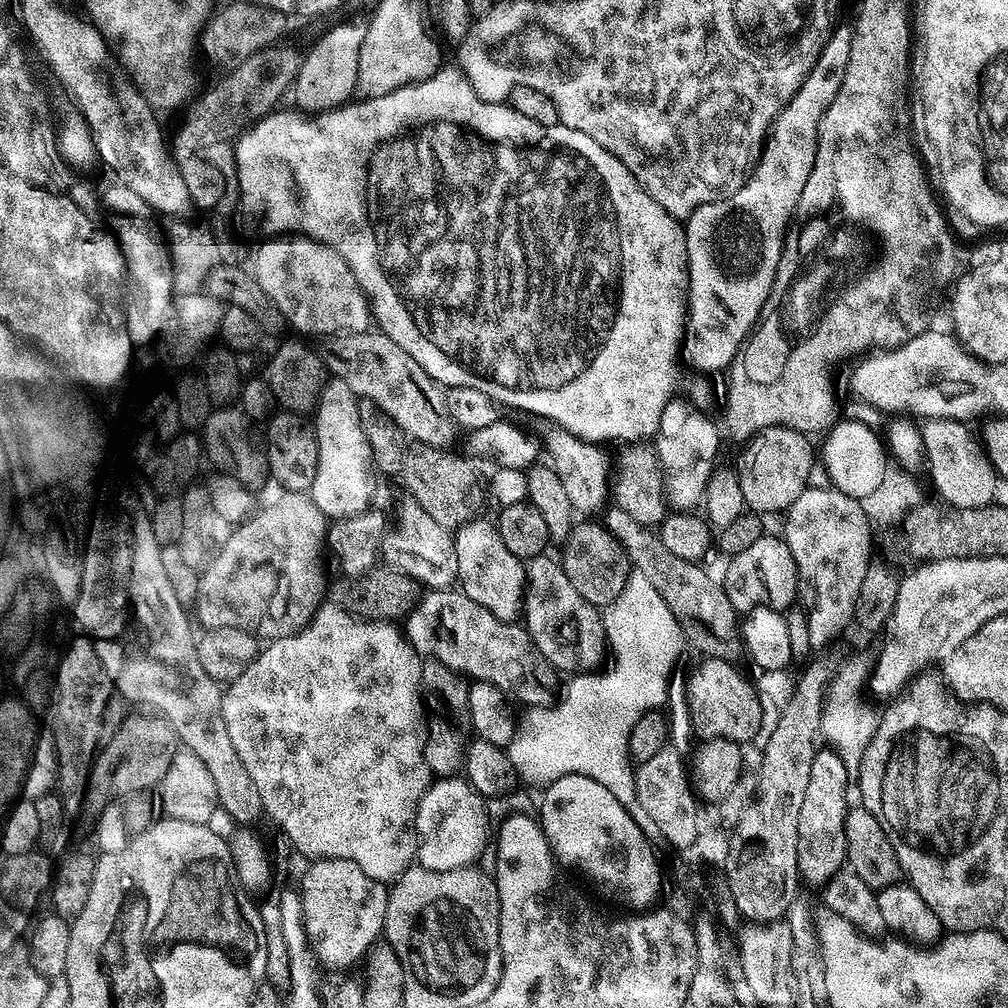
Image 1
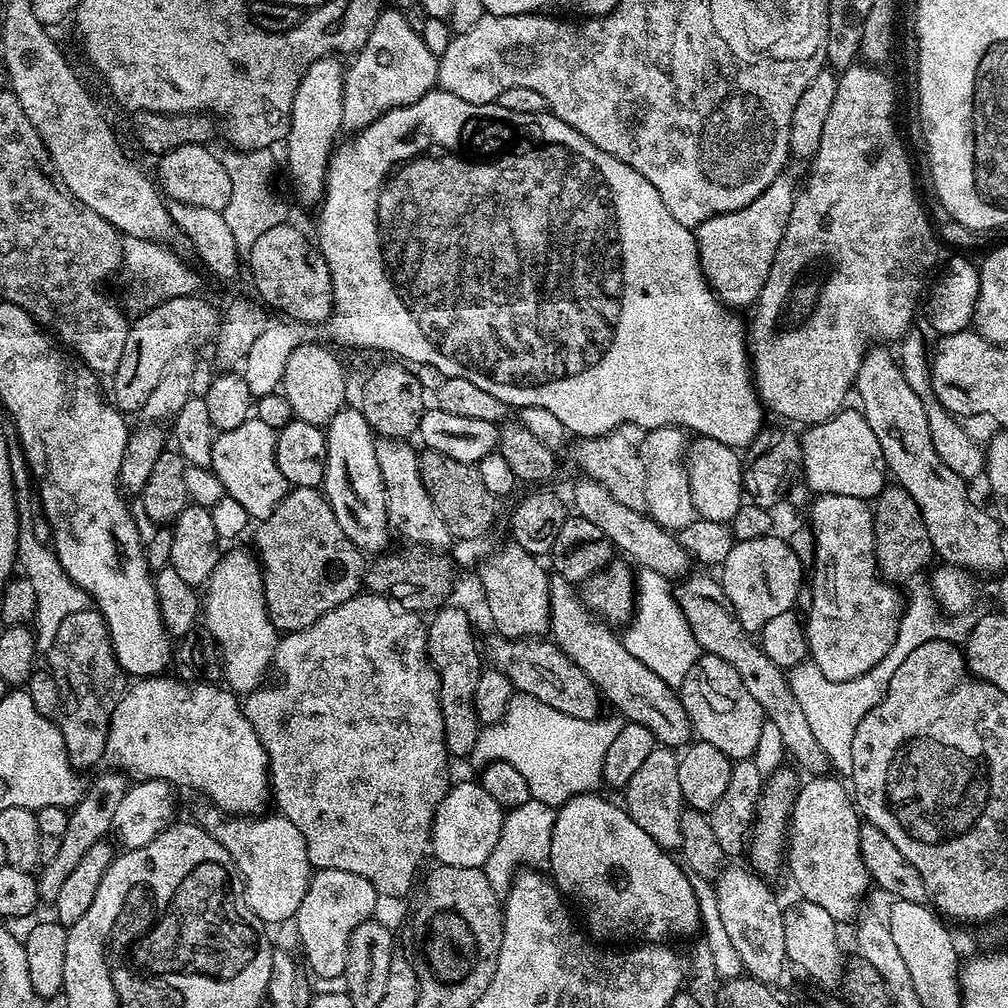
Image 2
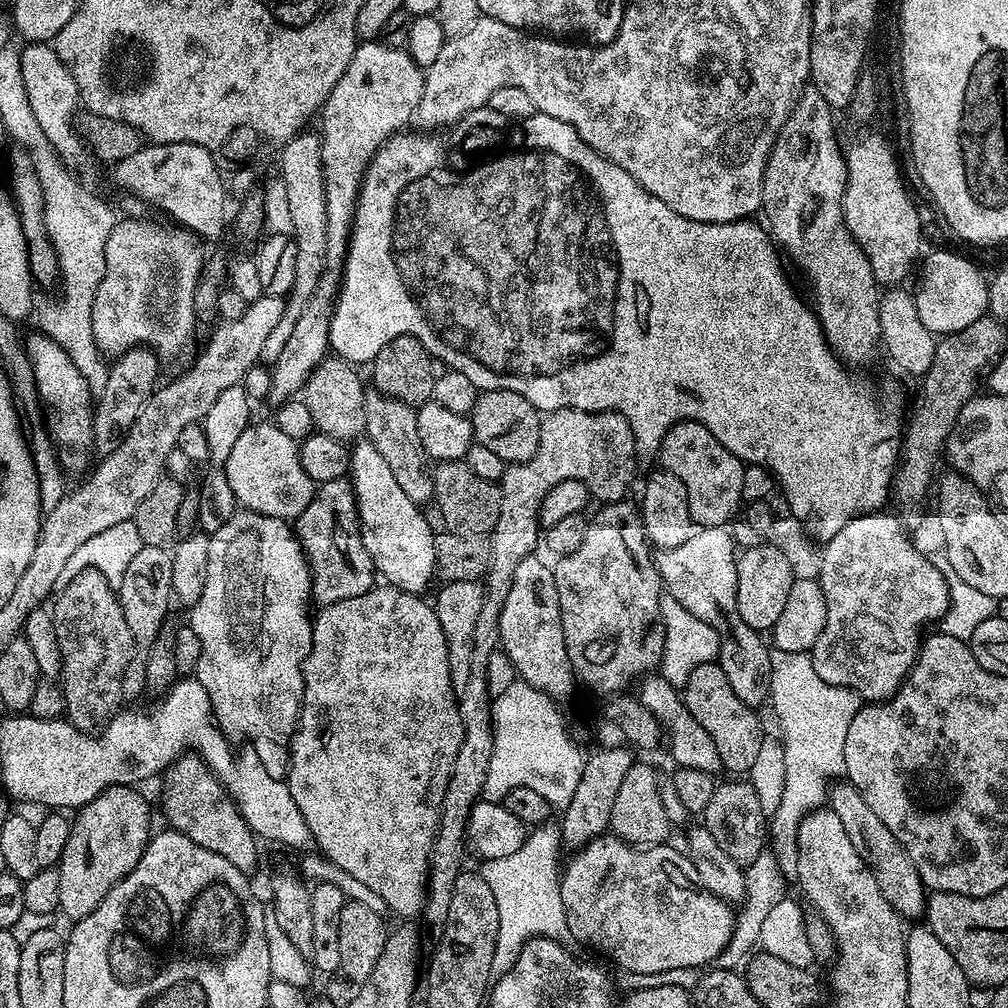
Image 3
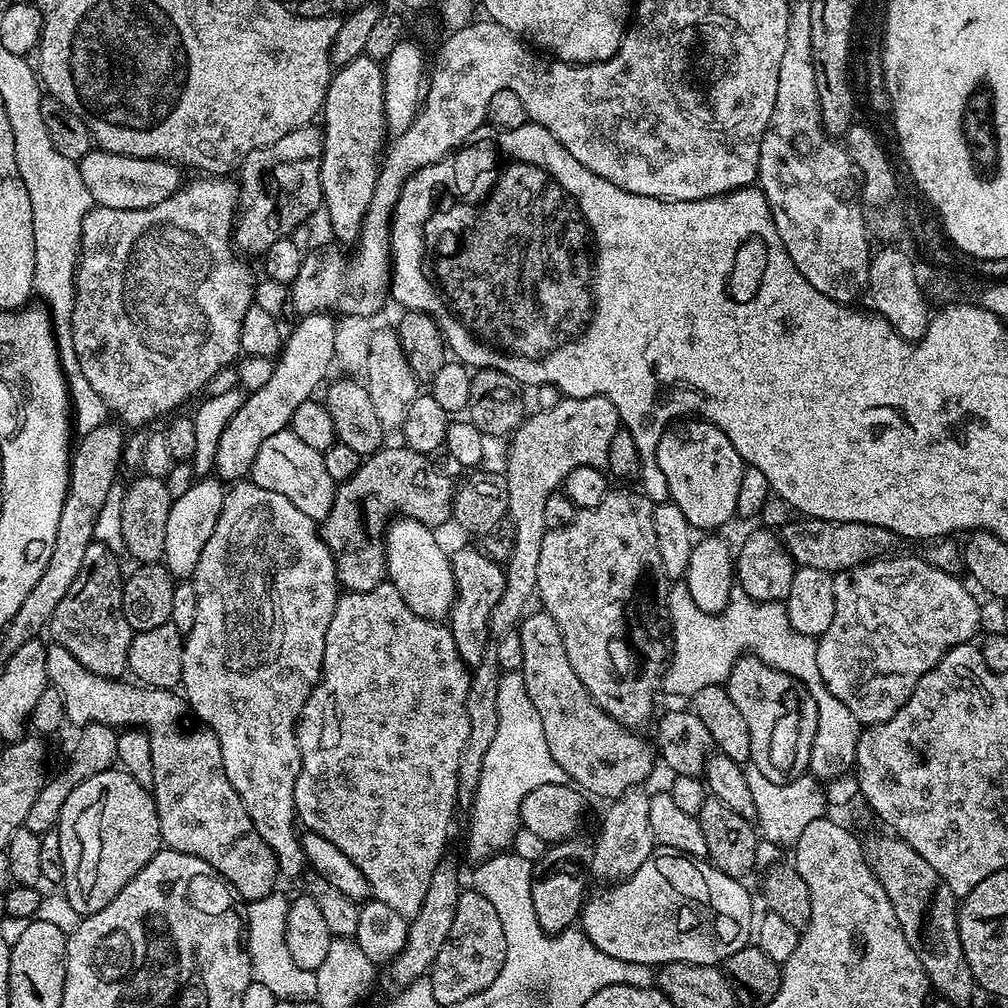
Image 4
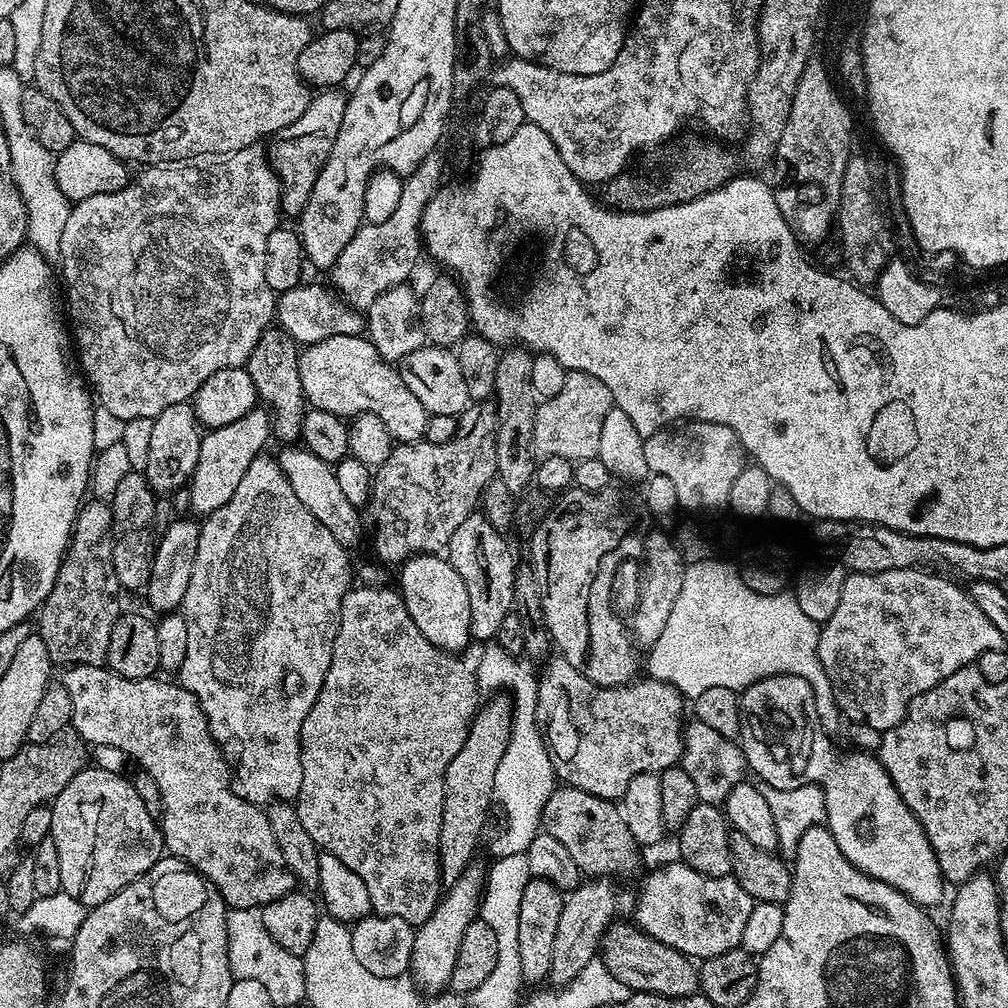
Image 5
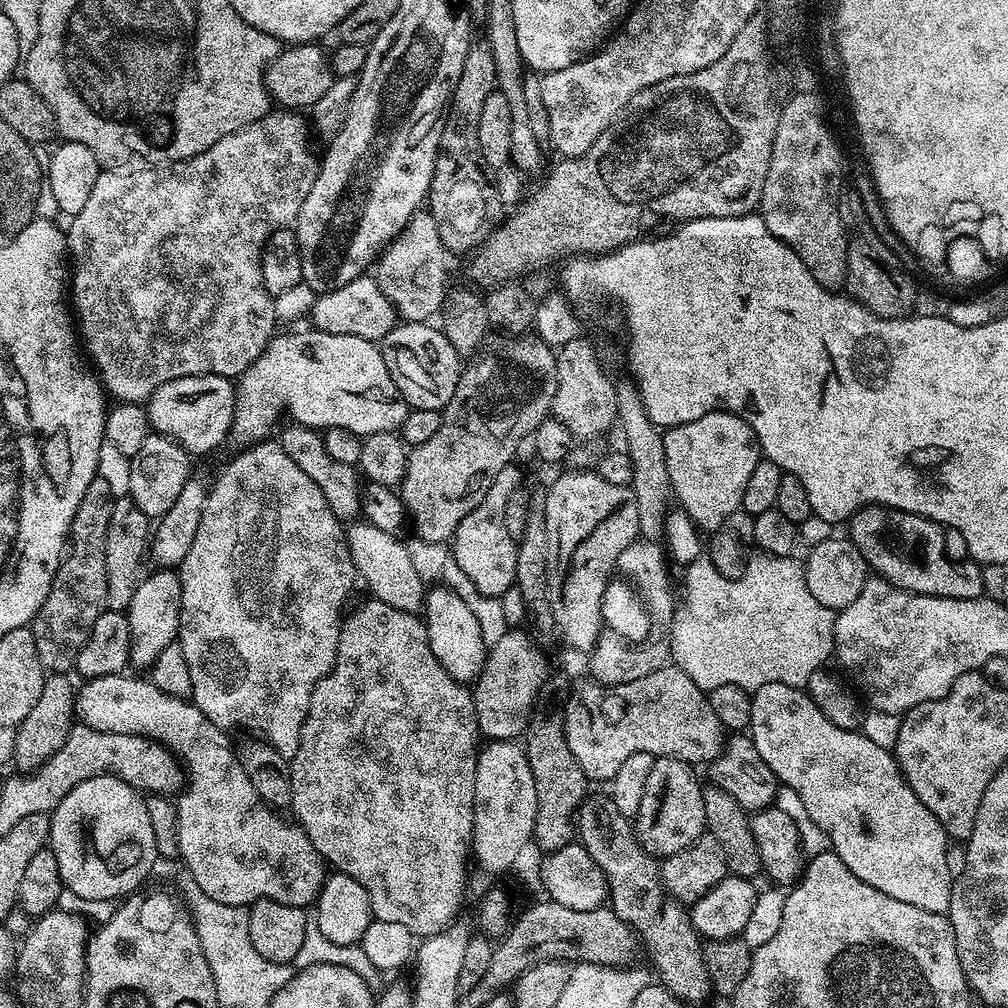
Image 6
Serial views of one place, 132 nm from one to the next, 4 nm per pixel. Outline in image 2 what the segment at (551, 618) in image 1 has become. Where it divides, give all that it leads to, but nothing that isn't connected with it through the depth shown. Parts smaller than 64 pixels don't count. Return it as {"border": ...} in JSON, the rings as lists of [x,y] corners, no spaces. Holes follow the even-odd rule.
{"border":[[[558,575],[550,583],[550,639],[585,672],[586,678],[594,682],[601,697],[606,698],[621,712],[627,723],[641,724],[654,734],[657,745],[680,750],[693,739],[692,723],[680,701],[679,691],[673,685],[662,682],[650,666],[638,662],[630,650],[626,650],[623,639],[616,636],[611,627],[601,620],[587,604],[581,593],[574,589],[573,581]]]}

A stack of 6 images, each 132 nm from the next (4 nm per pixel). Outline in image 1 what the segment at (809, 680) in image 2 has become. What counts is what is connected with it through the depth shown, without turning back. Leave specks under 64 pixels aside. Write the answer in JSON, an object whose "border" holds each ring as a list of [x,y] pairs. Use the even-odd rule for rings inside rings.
{"border":[[[852,660],[843,665],[842,673],[832,691],[829,693],[829,699],[825,703],[822,726],[823,739],[836,751],[842,758],[842,762],[848,771],[849,781],[856,782],[860,779],[860,771],[866,758],[866,750],[876,733],[878,723],[871,710],[866,708],[860,702],[860,680],[867,681],[870,676],[870,668],[866,663],[860,660]],[[829,740],[829,741],[828,741]]]}

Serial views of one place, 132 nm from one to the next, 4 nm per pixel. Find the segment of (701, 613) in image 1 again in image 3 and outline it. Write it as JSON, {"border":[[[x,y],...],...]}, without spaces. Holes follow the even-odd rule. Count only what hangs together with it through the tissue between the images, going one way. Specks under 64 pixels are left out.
{"border":[[[841,782],[829,790],[826,804],[834,814],[838,814],[838,819],[842,821],[846,834],[850,834],[850,842],[854,845],[854,850],[858,850],[862,862],[866,862],[866,866],[874,874],[878,882],[878,890],[882,890],[886,902],[890,902],[890,906],[903,919],[921,917],[926,899],[926,889],[922,878],[918,870],[914,870],[914,864],[910,862],[898,838],[894,838],[894,834],[886,830],[886,822],[882,822],[882,818],[878,818],[878,814],[870,810],[866,798],[858,794],[853,784]]]}

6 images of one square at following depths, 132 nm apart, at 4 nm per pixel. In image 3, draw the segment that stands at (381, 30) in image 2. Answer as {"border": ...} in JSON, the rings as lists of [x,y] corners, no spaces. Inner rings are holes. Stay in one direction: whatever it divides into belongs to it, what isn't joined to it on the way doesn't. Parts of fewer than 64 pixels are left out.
{"border":[[[379,39],[369,40],[367,42],[357,43],[356,53],[354,58],[350,58],[350,66],[346,66],[346,74],[342,74],[342,78],[338,78],[338,82],[334,86],[334,90],[330,90],[330,94],[326,98],[324,107],[319,113],[318,121],[320,120],[320,128],[318,127],[318,135],[320,137],[320,145],[322,146],[322,174],[324,175],[324,185],[326,186],[326,265],[324,272],[320,276],[318,286],[314,290],[314,294],[310,298],[310,302],[302,310],[302,318],[298,318],[297,324],[294,326],[294,331],[291,332],[289,340],[286,342],[286,347],[283,348],[282,354],[278,354],[278,362],[274,362],[270,366],[270,372],[272,372],[272,389],[268,392],[268,400],[272,403],[272,406],[279,406],[284,403],[285,400],[295,397],[297,393],[303,389],[304,383],[308,381],[308,375],[319,366],[330,352],[330,345],[328,343],[328,327],[332,321],[332,310],[334,307],[334,301],[338,295],[338,289],[340,287],[340,281],[342,279],[341,273],[337,271],[344,263],[344,256],[348,253],[348,241],[352,234],[352,218],[356,210],[356,199],[360,196],[360,183],[364,180],[364,172],[370,166],[370,162],[376,156],[376,151],[385,144],[392,136],[396,135],[397,132],[407,129],[409,125],[413,123],[416,115],[416,103],[422,98],[422,86],[424,85],[424,74],[425,69],[419,68],[416,65],[416,60],[411,56],[410,53],[404,49],[404,46],[397,46],[392,42],[381,42]]]}

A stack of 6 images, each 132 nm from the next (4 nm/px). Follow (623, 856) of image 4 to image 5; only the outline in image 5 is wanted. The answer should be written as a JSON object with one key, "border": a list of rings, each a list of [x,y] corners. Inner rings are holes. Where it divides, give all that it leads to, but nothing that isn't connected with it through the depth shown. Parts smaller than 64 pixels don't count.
{"border":[[[588,878],[565,895],[552,949],[549,985],[569,987],[583,975],[585,966],[597,957],[604,935],[616,916],[616,888],[612,884],[615,883],[608,878]]]}

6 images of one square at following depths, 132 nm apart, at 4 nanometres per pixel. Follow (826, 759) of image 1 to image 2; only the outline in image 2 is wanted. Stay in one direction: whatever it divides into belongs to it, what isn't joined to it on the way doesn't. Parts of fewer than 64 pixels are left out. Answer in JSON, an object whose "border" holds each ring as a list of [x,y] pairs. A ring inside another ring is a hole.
{"border":[[[832,774],[814,776],[799,785],[792,807],[786,868],[792,871],[803,899],[822,906],[837,922],[844,922],[861,911],[860,899],[870,888],[870,881],[860,849],[862,817],[849,789],[845,785],[844,789],[835,778]]]}

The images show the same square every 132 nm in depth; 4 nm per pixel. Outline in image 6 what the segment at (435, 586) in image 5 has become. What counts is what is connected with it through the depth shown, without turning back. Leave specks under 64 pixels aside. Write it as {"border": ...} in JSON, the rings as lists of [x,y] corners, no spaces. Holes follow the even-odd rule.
{"border":[[[445,586],[432,589],[427,593],[422,609],[422,619],[428,627],[430,650],[434,650],[434,658],[438,658],[446,674],[453,676],[462,685],[471,685],[484,669],[486,635],[482,632],[482,626],[470,610],[470,606],[456,592]]]}

